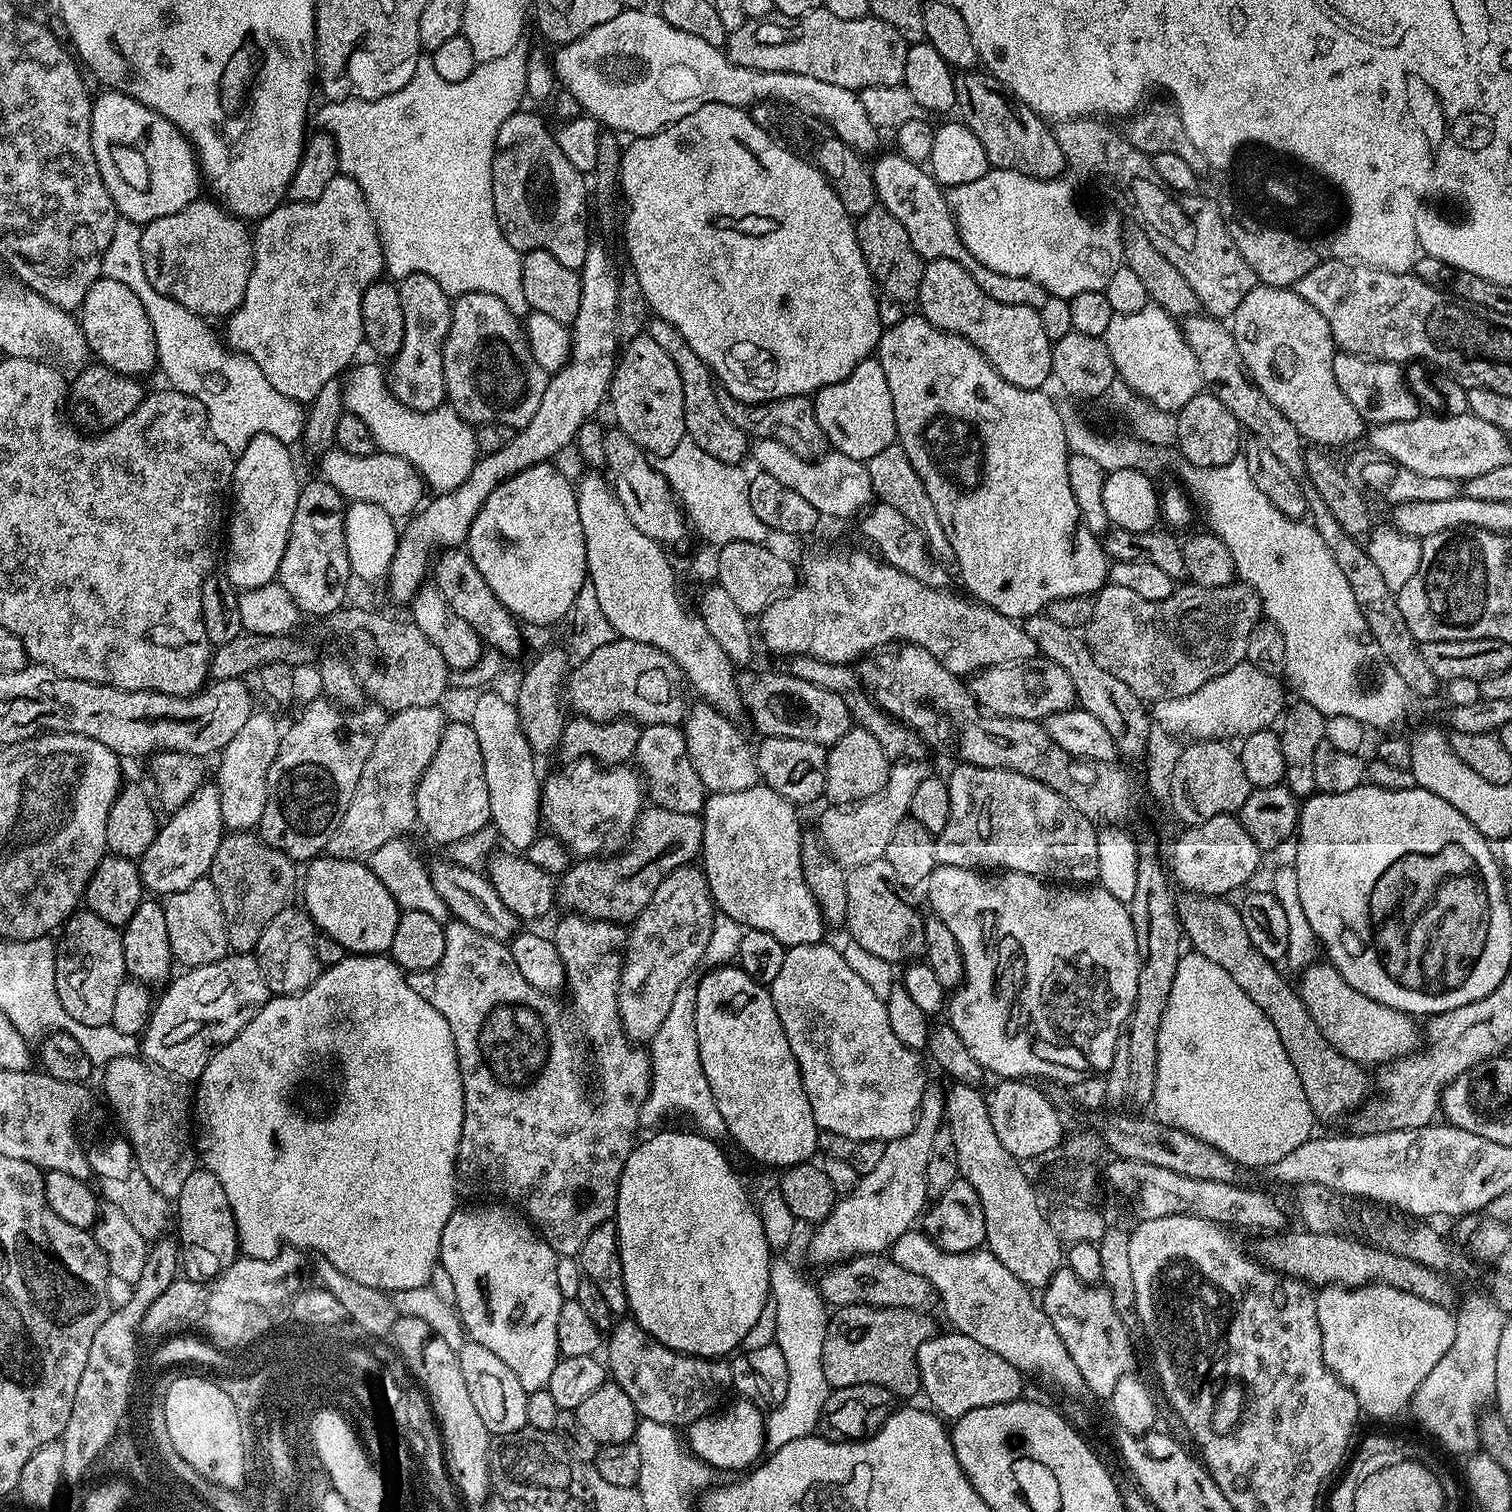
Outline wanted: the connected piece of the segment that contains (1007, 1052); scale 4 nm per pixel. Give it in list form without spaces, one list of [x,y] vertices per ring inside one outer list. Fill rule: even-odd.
[[[937,864],[926,881],[928,900],[932,903],[931,911],[946,922],[950,934],[958,942],[958,950],[964,963],[964,979],[959,988],[951,993],[946,1004],[946,1020],[953,1030],[962,1038],[966,1050],[984,1067],[985,1073],[996,1078],[1009,1080],[1057,1080],[1060,1084],[1076,1086],[1085,1078],[1096,1078],[1106,1074],[1114,1062],[1114,1046],[1127,1025],[1135,1004],[1138,991],[1138,949],[1131,925],[1129,905],[1118,902],[1114,894],[1099,886],[1057,886],[1045,882],[1039,876],[1021,872],[997,871],[989,874],[984,870],[963,868],[953,864]]]

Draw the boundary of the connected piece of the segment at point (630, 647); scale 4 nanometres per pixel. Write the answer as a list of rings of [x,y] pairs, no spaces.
[[[615,638],[576,665],[569,671],[566,681],[566,704],[569,709],[573,708],[571,711],[575,715],[591,720],[623,718],[635,720],[641,726],[683,725],[686,703],[682,673],[680,667],[662,650],[646,642]]]

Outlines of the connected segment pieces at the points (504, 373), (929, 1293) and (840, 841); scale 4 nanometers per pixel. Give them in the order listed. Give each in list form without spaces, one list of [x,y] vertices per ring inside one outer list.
[[[461,292],[452,300],[450,330],[442,350],[442,374],[446,374],[447,403],[473,425],[485,423],[484,408],[489,408],[499,423],[519,430],[538,410],[540,367],[530,354],[521,321],[494,294]]]
[[[873,1254],[871,1256],[854,1256],[829,1267],[828,1272],[818,1281],[820,1295],[829,1305],[836,1308],[848,1308],[852,1304],[865,1304],[879,1308],[909,1308],[915,1312],[931,1313],[932,1307],[940,1303],[935,1286],[913,1271],[892,1260],[888,1254]]]
[[[918,760],[893,763],[888,769],[886,786],[881,792],[857,804],[832,804],[821,814],[819,843],[844,869],[857,868],[883,857],[898,822],[909,815],[908,807],[910,798],[914,798],[914,790],[930,774],[930,768],[926,765]]]

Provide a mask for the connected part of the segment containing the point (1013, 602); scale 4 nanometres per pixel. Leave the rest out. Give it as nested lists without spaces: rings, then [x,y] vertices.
[[[906,314],[895,324],[889,328],[884,328],[880,334],[880,347],[878,349],[878,359],[882,366],[882,371],[886,374],[886,382],[890,386],[890,398],[894,398],[894,422],[896,423],[896,438],[902,446],[902,450],[906,450],[906,458],[910,458],[910,466],[914,466],[914,474],[918,474],[918,478],[922,478],[922,486],[926,486],[926,494],[930,494],[930,502],[934,502],[934,510],[938,514],[938,522],[942,522],[942,530],[946,530],[946,538],[950,538],[950,546],[954,546],[954,554],[956,555],[956,568],[958,576],[964,579],[964,584],[968,587],[967,595],[971,599],[985,604],[987,608],[992,608],[998,614],[1008,616],[1013,621],[1023,621],[1025,617],[1032,616],[1036,613],[1043,613],[1047,609],[1050,602],[1054,602],[1058,598],[1074,598],[1075,596],[1092,596],[1100,591],[1105,584],[1109,583],[1108,565],[1110,563],[1109,556],[1104,552],[1101,541],[1093,532],[1086,527],[1080,518],[1078,510],[1078,502],[1074,502],[1074,490],[1070,490],[1070,474],[1066,474],[1066,466],[1068,465],[1068,443],[1066,442],[1066,430],[1064,429],[1065,417],[1060,416],[1060,412],[1056,409],[1056,404],[1047,396],[1047,391],[1037,390],[1034,388],[1019,388],[1010,382],[1006,382],[1006,378],[1002,378],[1002,374],[998,374],[998,370],[994,370],[994,366],[990,366],[990,362],[985,358],[977,348],[973,346],[969,340],[964,340],[961,336],[955,336],[949,332],[943,332],[942,329],[936,328],[926,317],[919,314]]]

